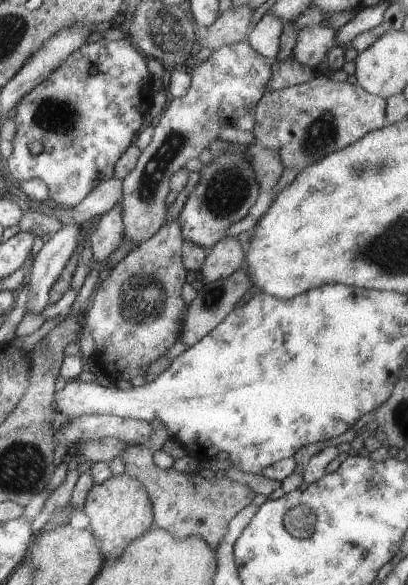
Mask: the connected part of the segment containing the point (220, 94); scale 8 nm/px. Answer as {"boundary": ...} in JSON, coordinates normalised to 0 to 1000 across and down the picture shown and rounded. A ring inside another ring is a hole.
{"boundary":[[[574,72],[532,85],[525,85],[510,101],[500,103],[500,106],[488,108],[483,111],[471,113],[471,123],[463,125],[468,128],[468,144],[461,150],[461,156],[444,168],[426,168],[417,173],[417,179],[412,179],[409,186],[395,195],[395,202],[387,207],[387,214],[377,219],[377,231],[373,234],[365,248],[346,258],[343,268],[336,272],[333,285],[304,304],[301,308],[301,338],[297,340],[299,364],[301,364],[301,383],[304,383],[304,398],[301,398],[301,415],[328,415],[328,419],[343,419],[353,415],[360,409],[368,409],[377,400],[385,400],[407,378],[407,362],[414,356],[414,347],[409,345],[409,333],[419,328],[414,320],[414,306],[429,297],[439,289],[451,287],[456,279],[466,275],[466,272],[475,272],[475,268],[488,268],[488,265],[515,251],[515,246],[537,239],[539,224],[554,221],[556,215],[576,215],[581,207],[603,195],[620,193],[635,169],[642,169],[642,164],[657,156],[654,145],[662,138],[667,128],[667,109],[669,103],[659,103],[654,97],[637,94],[613,75]]]}

